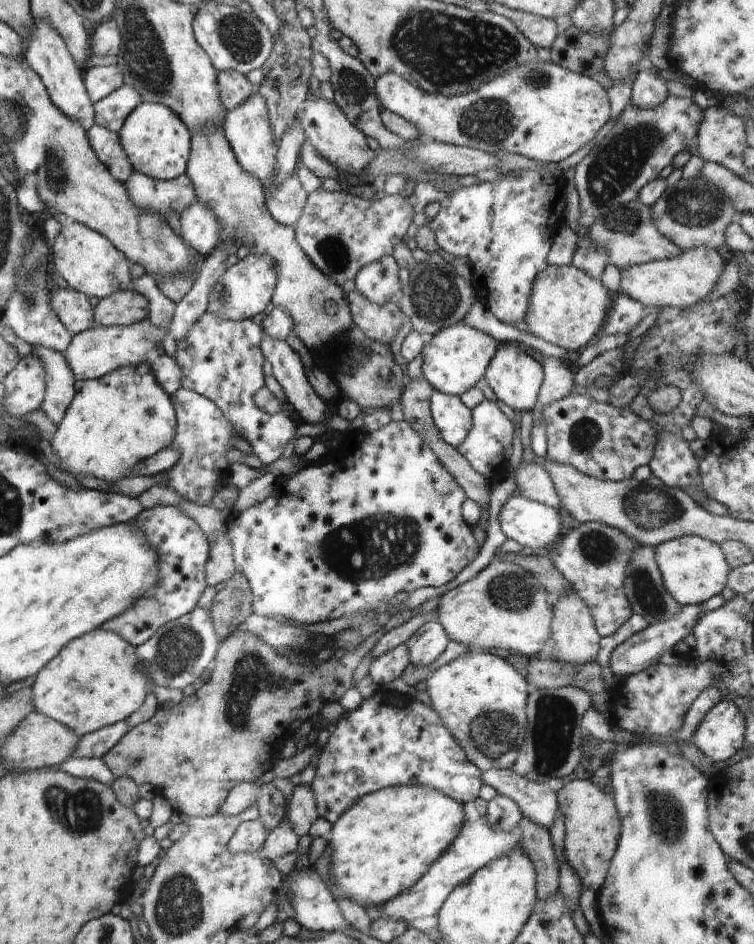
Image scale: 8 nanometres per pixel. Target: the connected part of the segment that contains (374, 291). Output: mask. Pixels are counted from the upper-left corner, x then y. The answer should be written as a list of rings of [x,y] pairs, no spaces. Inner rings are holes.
[[[386,255],[360,268],[355,280],[355,288],[372,302],[385,305],[401,290],[398,277],[398,263],[392,255]]]

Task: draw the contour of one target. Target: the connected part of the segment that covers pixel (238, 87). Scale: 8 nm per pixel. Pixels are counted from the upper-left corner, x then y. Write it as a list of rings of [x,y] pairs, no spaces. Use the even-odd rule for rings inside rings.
[[[233,70],[217,71],[217,85],[222,104],[228,111],[242,106],[256,92],[245,75]]]

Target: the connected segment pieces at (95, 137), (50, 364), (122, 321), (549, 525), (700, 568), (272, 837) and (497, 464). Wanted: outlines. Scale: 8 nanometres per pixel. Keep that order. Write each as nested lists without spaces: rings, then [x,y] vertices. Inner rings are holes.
[[[97,124],[87,134],[97,158],[108,167],[110,174],[113,174],[118,182],[124,184],[134,174],[134,170],[120,143],[120,135]]]
[[[34,347],[45,364],[47,372],[46,390],[42,412],[54,422],[60,424],[75,393],[75,378],[61,352],[46,347]]]
[[[136,289],[118,291],[101,298],[94,310],[99,325],[125,327],[146,320],[149,302]]]
[[[519,495],[509,498],[502,506],[499,521],[507,539],[516,540],[523,548],[532,548],[535,553],[546,553],[558,542],[564,532],[562,513],[545,504]]]
[[[684,535],[664,541],[654,549],[664,586],[681,606],[701,605],[712,596],[721,594],[722,589],[727,586],[731,568],[719,544],[696,535]]]
[[[284,820],[278,822],[276,828],[270,829],[257,856],[274,862],[281,856],[298,852],[298,848],[299,836],[292,830],[292,825]]]
[[[484,399],[471,410],[471,427],[465,441],[456,449],[469,465],[488,481],[497,484],[510,476],[510,455],[514,426],[496,404]]]

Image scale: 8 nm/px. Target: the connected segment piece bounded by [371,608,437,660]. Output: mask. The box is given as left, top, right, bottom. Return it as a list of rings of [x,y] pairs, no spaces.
[[[437,608],[429,613],[416,612],[416,615],[411,620],[386,632],[386,634],[384,634],[372,648],[372,658],[376,660],[383,654],[386,654],[389,650],[404,644],[425,622],[434,620],[436,613]]]

